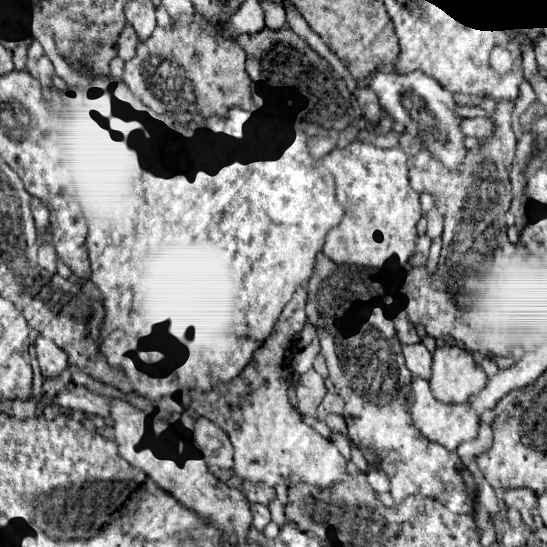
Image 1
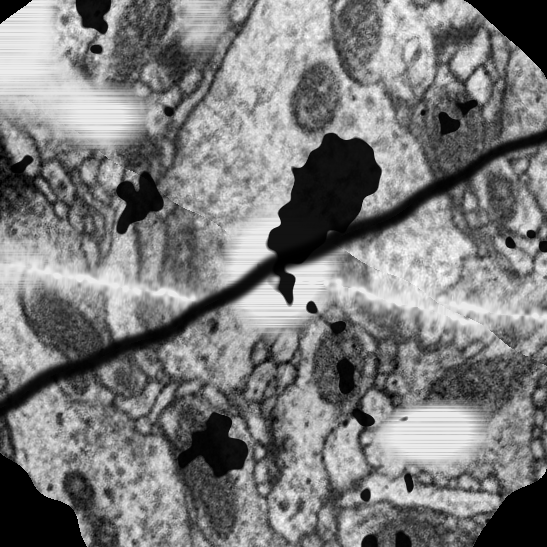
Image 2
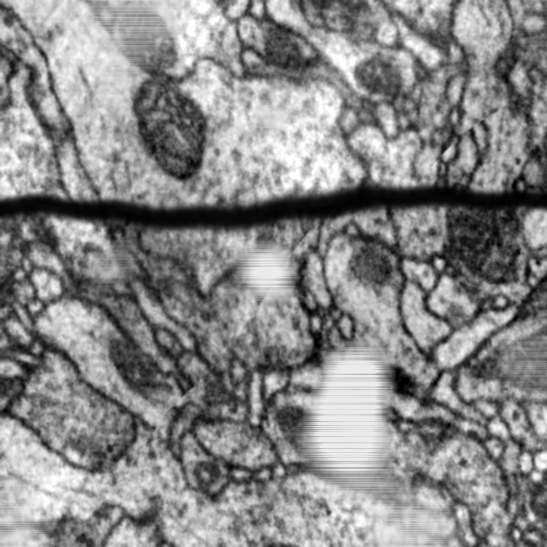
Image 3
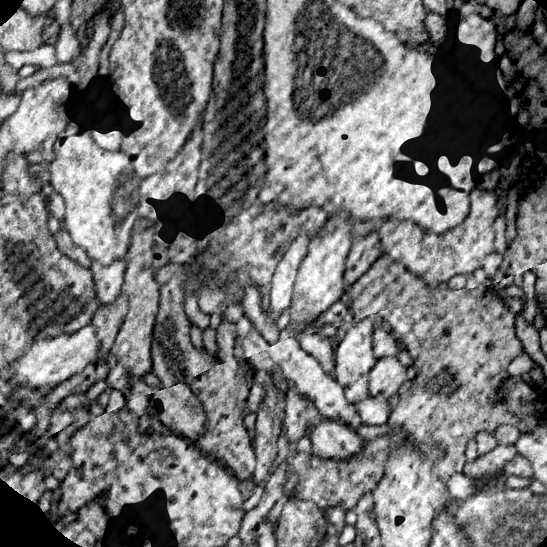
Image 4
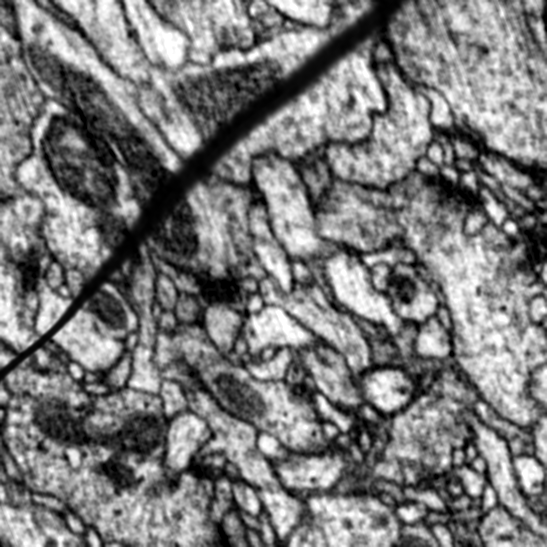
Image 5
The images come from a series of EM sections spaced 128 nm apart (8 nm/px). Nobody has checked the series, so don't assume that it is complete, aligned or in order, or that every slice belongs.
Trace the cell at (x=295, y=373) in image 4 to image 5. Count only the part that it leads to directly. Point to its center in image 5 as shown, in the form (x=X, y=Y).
(x=273, y=327)

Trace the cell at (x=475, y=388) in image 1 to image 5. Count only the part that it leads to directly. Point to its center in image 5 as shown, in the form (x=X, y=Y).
(x=414, y=301)

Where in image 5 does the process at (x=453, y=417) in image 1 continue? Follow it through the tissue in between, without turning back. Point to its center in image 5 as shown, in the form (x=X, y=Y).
(x=350, y=279)

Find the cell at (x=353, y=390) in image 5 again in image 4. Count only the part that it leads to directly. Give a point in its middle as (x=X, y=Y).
(x=267, y=430)

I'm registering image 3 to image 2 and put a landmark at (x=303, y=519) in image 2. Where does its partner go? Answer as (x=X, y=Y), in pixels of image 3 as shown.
(x=451, y=418)

